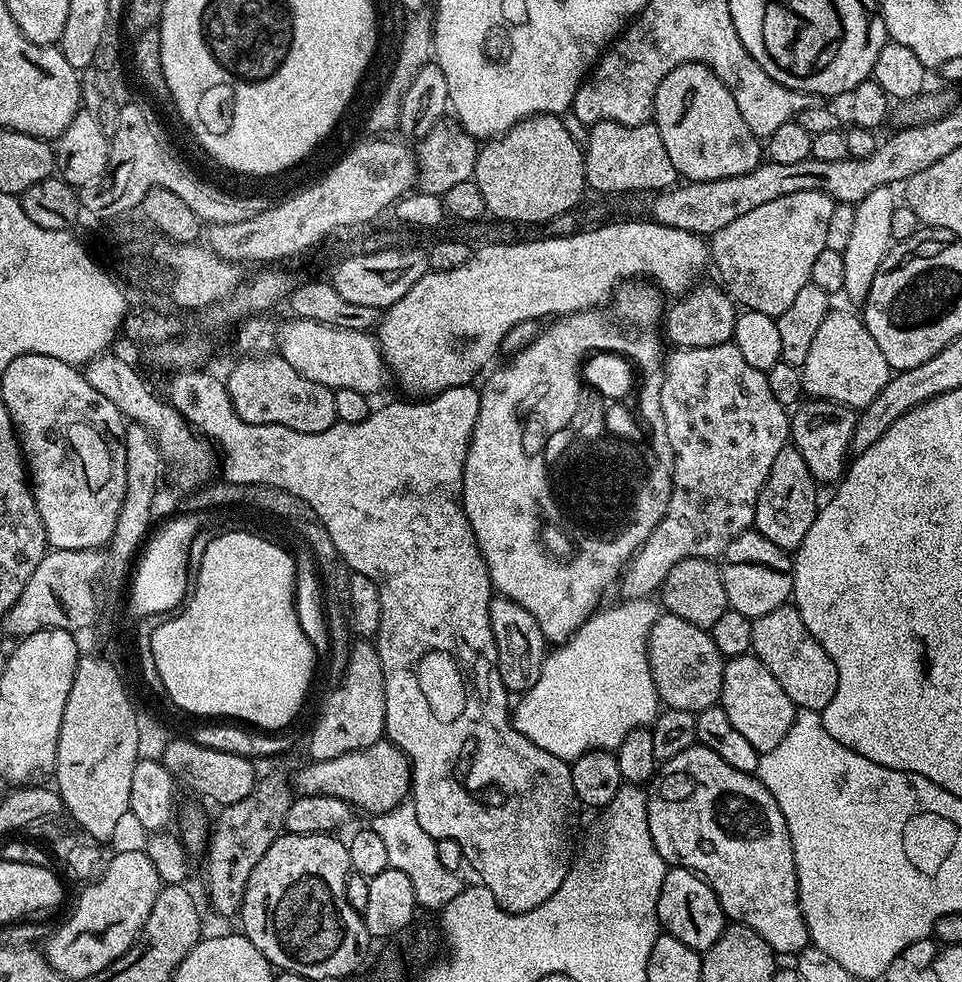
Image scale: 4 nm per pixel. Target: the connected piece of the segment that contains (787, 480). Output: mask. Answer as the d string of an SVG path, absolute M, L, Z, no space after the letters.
M786 446L778 458L774 458L774 466L770 466L770 474L766 474L766 482L758 494L754 514L755 531L760 532L762 538L770 538L770 542L779 548L795 550L801 547L806 530L810 530L818 511L816 491L818 485L806 466L806 458L802 458L796 448Z

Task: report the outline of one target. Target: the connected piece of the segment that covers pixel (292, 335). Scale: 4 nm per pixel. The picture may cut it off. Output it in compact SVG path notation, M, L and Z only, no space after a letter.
M288 318L278 328L278 354L290 362L302 378L333 390L358 390L363 396L371 397L372 392L382 391L384 383L390 380L388 365L384 363L377 337L368 332L342 330L322 322Z

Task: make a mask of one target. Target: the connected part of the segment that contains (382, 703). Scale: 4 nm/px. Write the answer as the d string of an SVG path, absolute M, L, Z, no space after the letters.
M360 638L351 645L349 661L346 663L344 677L335 685L336 689L324 700L324 709L312 728L312 737L308 740L308 752L313 761L338 758L342 754L350 754L354 750L362 750L366 746L374 746L374 742L385 739L384 719L386 718L386 686L382 674L382 658L378 654L375 643L368 638Z

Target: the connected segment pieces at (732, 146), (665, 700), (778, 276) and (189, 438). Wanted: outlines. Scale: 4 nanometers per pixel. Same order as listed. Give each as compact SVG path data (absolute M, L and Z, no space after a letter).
M683 64L658 84L658 90L652 99L652 120L658 134L662 134L662 142L666 146L666 154L670 154L670 162L674 162L677 177L688 182L710 182L722 178L734 178L738 174L750 174L762 162L761 141L752 133L750 126L742 119L738 111L738 102L734 102L734 94L714 74L707 64Z
M663 613L648 636L648 661L656 692L665 707L697 713L719 703L726 658L707 629Z
M799 191L763 203L716 231L710 238L709 253L728 296L745 311L756 311L773 318L780 316L794 302L802 287L810 282L811 267L826 248L826 233L835 205L836 202L821 191Z
M111 351L104 352L83 365L82 371L86 382L90 382L90 386L94 386L98 394L106 394L106 398L110 398L114 406L118 406L125 421L141 424L146 426L146 430L150 430L154 442L158 442L158 450L165 465L170 469L170 480L172 476L178 487L184 488L183 490L195 490L207 485L213 479L212 467L215 464L217 467L218 464L218 456L213 445L199 435L171 403L164 401L163 404L152 393L151 386L122 357L112 355Z

